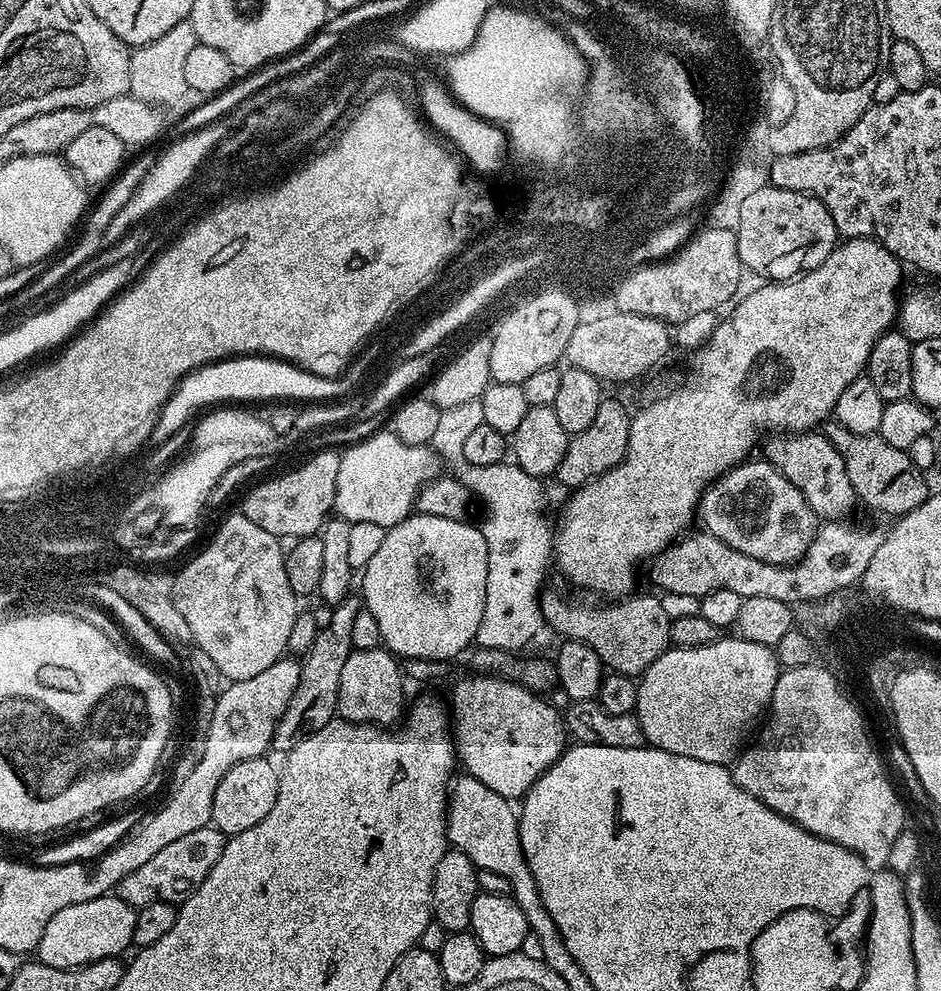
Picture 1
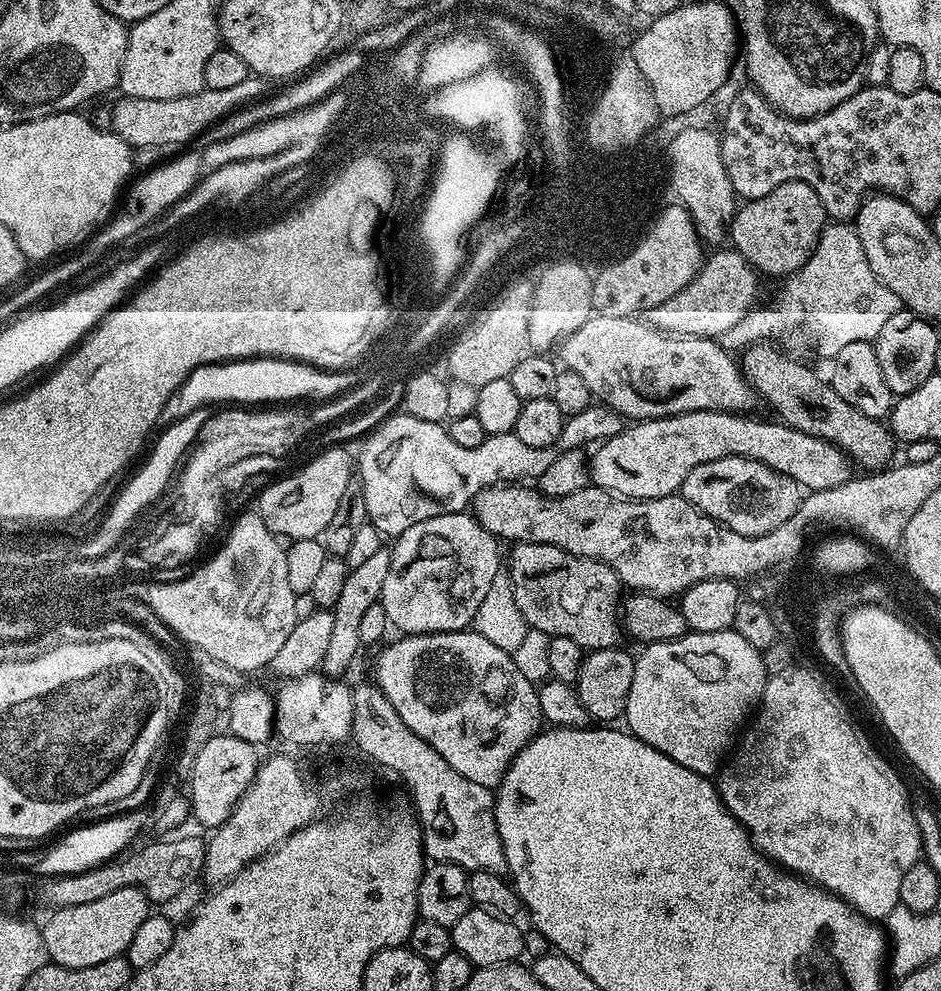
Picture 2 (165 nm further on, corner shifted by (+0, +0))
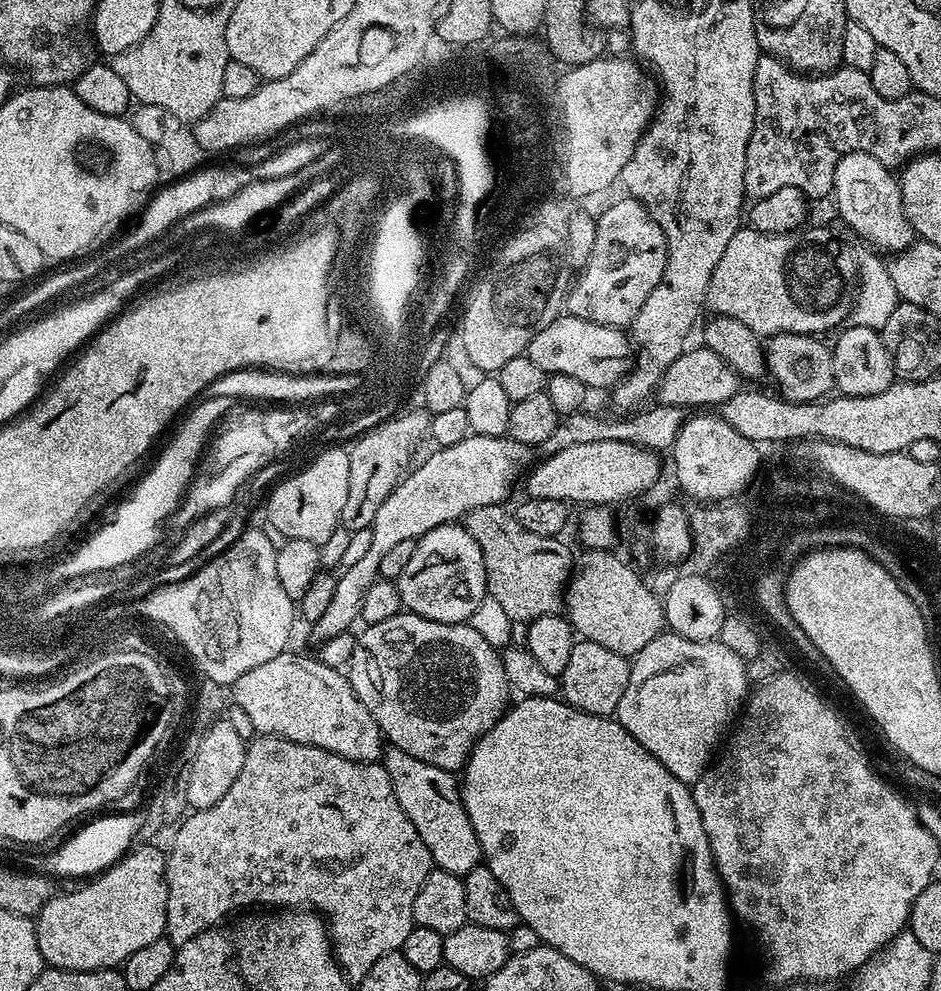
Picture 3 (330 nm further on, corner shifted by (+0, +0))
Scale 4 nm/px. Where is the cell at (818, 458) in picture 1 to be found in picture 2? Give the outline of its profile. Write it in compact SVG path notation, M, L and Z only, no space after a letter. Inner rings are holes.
M594 314L558 345L559 352L559 363L578 374L599 403L632 422L683 412L748 414L758 404L756 391L741 376L733 353L715 339L670 336L640 318Z

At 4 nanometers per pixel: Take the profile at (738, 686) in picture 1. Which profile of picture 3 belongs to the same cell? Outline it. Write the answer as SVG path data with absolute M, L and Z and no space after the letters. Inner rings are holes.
M668 630L654 638L654 642L642 646L640 653L631 657L630 663L630 682L626 682L626 694L622 694L622 702L618 702L615 720L643 748L650 750L650 754L654 754L654 758L674 774L674 778L689 786L695 784L713 763L712 751L716 743L725 739L749 695L750 681L745 661L740 660L734 650L721 644L719 639L687 640Z

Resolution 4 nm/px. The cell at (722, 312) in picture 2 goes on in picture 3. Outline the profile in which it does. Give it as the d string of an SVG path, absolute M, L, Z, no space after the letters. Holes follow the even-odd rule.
M741 226L730 238L730 246L726 246L718 266L714 266L706 304L715 315L738 318L761 338L783 332L815 336L831 328L839 329L851 317L857 295L856 252L848 249L830 229L805 226L794 232L759 232L757 228Z

